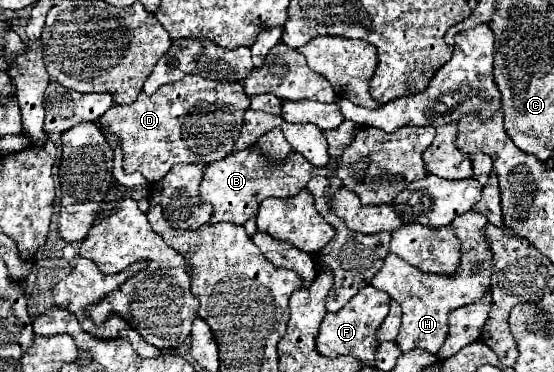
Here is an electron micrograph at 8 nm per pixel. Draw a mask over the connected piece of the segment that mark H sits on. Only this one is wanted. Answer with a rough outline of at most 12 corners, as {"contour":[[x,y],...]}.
{"contour":[[474,210],[452,226],[460,270],[426,274],[396,254],[372,278],[402,306],[402,352],[436,354],[448,314],[490,290],[492,252]]}

